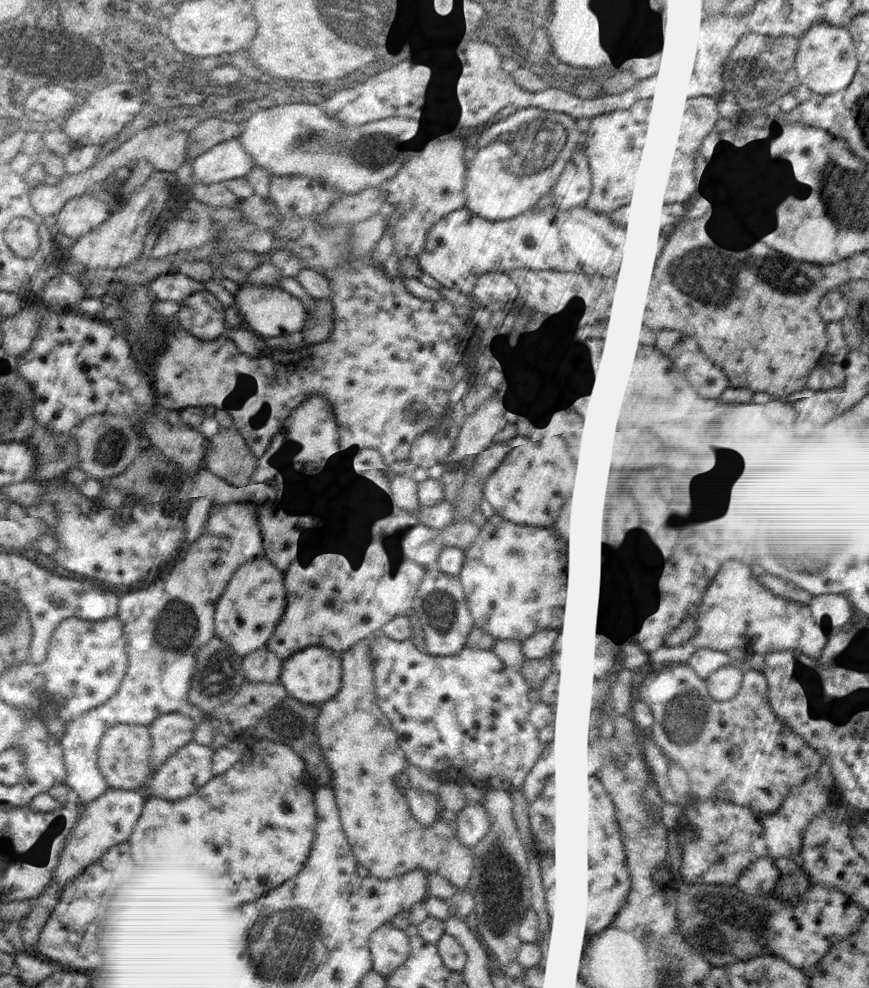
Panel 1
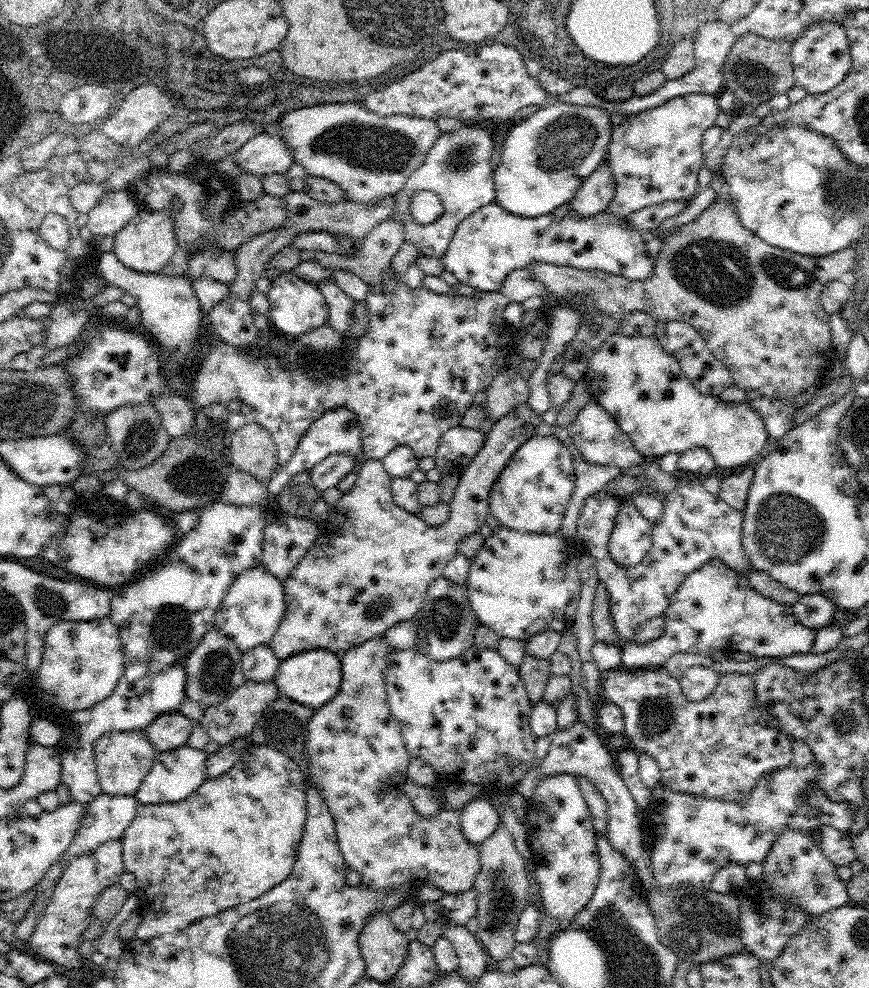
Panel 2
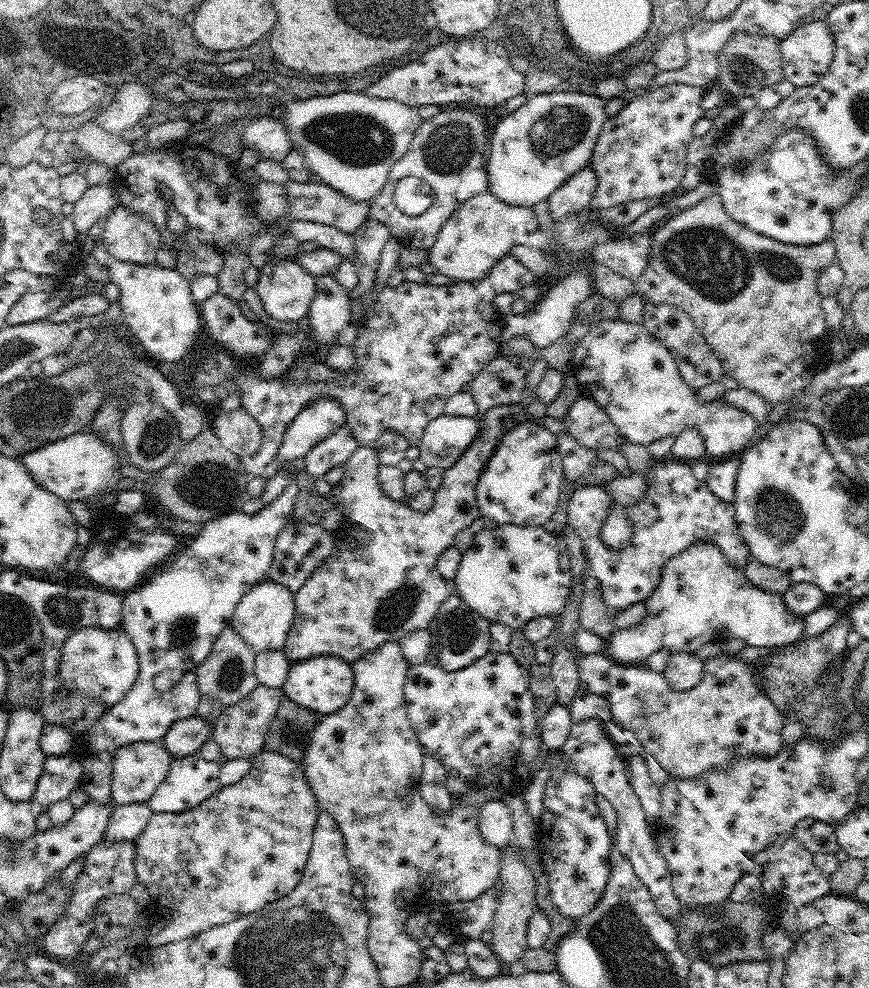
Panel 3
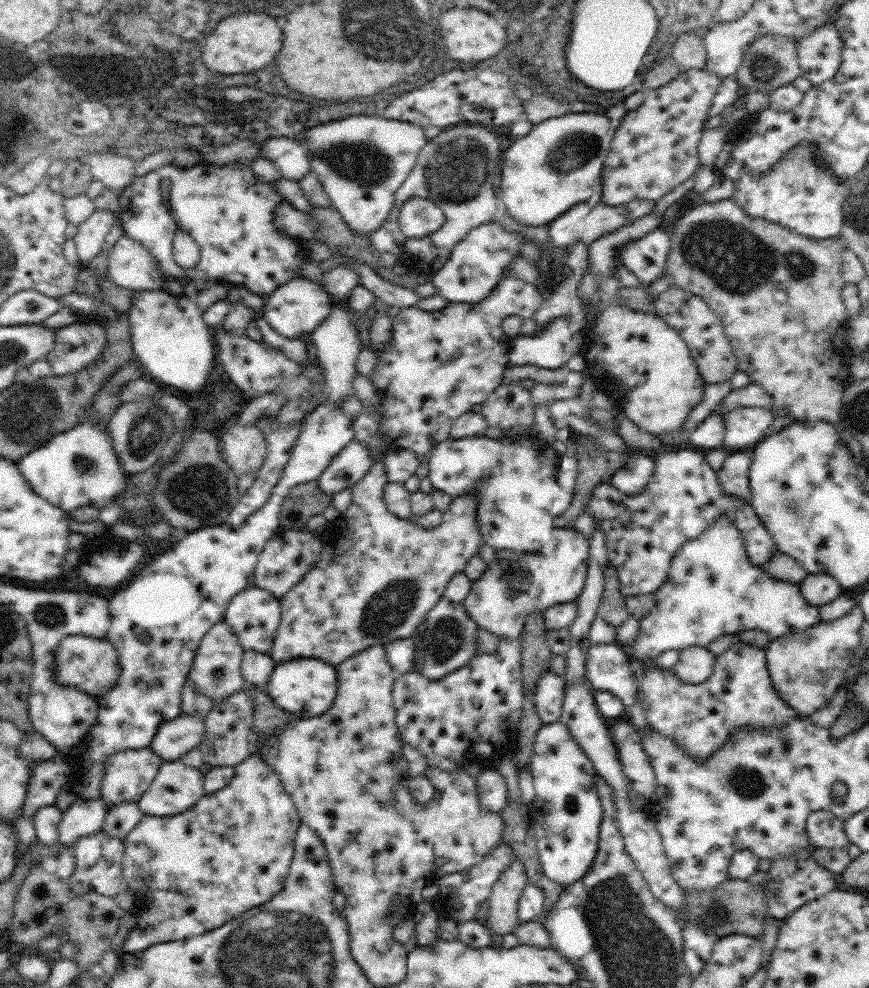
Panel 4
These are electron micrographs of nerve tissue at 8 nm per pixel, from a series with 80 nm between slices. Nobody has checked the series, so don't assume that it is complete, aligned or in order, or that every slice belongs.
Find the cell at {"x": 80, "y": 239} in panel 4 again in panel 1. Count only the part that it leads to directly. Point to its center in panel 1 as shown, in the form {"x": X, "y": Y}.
{"x": 79, "y": 215}

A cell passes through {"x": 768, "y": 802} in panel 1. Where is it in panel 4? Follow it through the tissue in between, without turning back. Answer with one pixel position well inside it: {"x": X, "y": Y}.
{"x": 701, "y": 717}

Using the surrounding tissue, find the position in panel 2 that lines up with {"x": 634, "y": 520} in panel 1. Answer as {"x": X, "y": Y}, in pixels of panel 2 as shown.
{"x": 607, "y": 521}

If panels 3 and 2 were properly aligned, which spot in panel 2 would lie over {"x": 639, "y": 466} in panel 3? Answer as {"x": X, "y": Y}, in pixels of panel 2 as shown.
{"x": 651, "y": 475}

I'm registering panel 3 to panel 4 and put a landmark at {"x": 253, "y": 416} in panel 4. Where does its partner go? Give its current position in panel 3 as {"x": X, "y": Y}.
{"x": 245, "y": 392}

